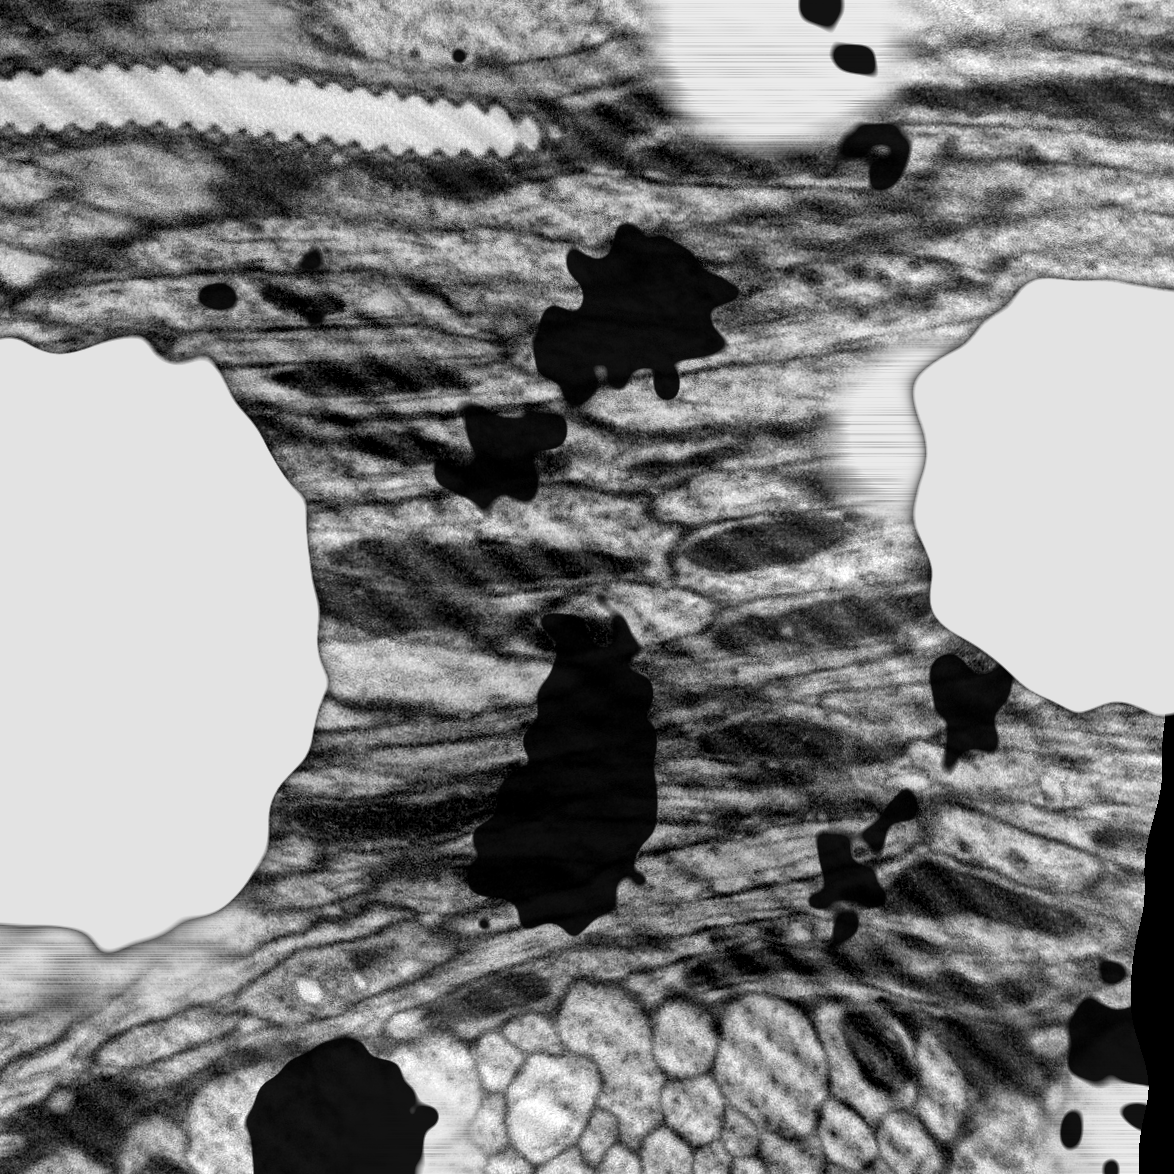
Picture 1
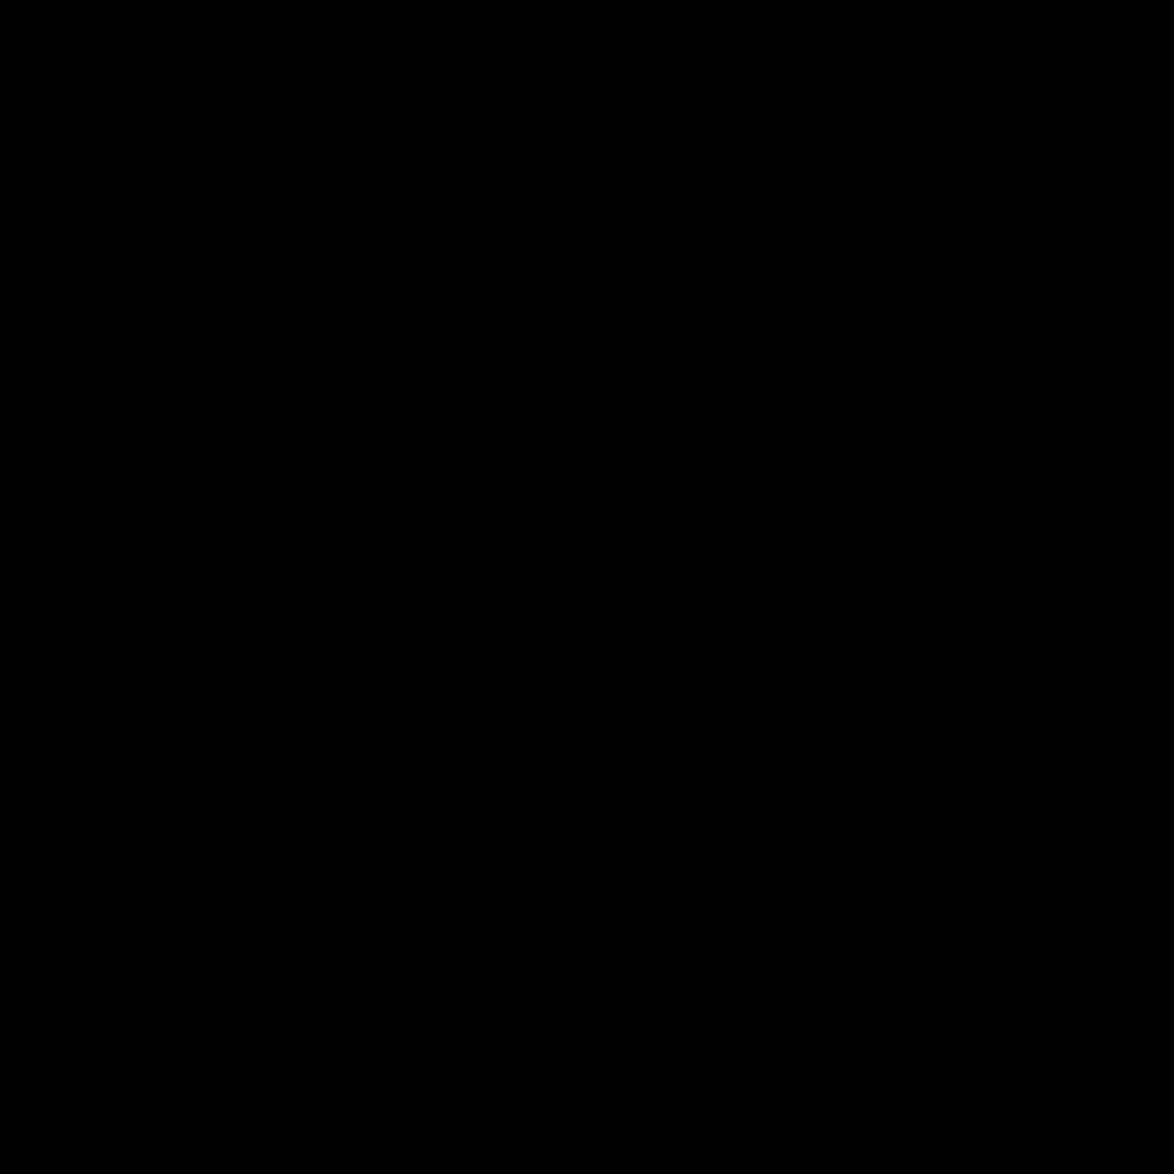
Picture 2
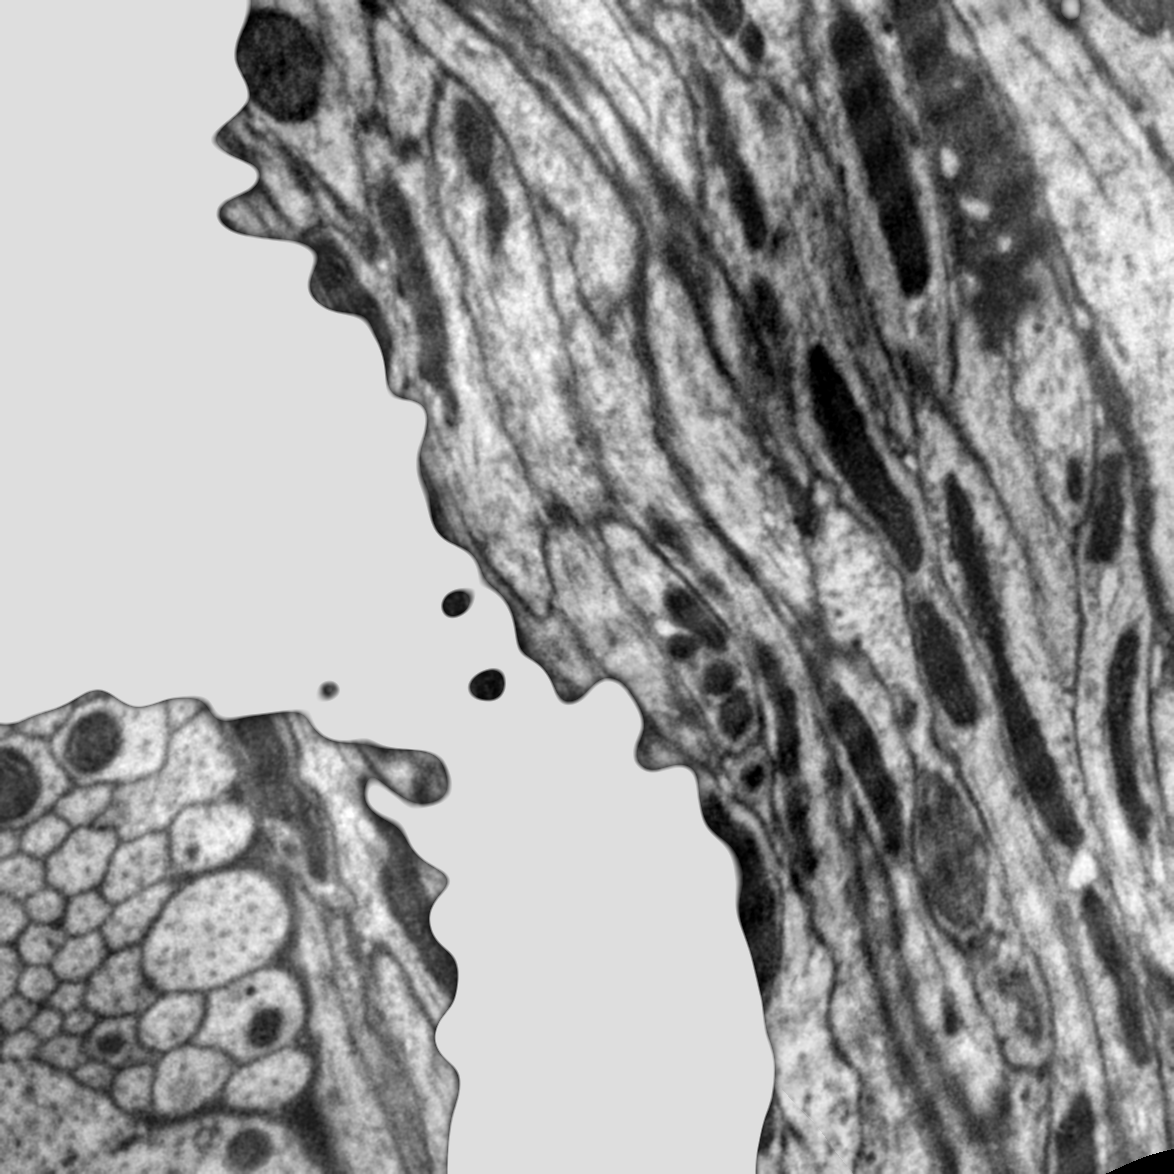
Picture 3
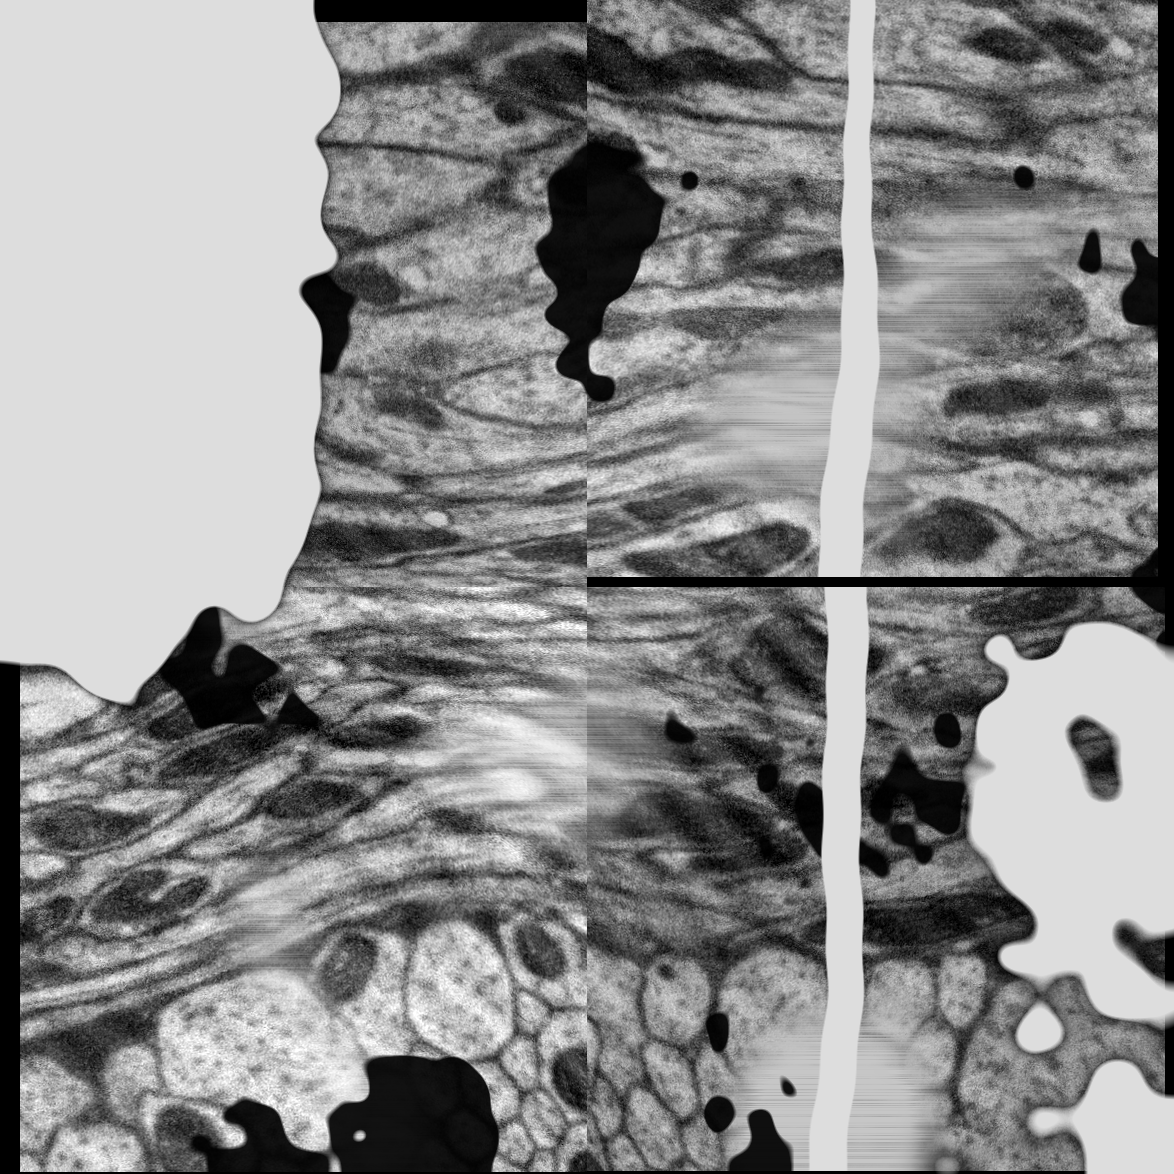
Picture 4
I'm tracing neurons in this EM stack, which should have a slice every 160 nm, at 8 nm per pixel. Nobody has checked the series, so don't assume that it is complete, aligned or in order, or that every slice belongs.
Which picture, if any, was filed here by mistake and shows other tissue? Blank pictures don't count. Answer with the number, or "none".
none

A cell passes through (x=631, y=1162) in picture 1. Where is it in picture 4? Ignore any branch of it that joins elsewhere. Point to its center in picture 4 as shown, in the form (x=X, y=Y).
(x=627, y=1162)

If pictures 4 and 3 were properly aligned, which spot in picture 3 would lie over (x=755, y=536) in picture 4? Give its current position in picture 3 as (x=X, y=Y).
(x=691, y=708)

